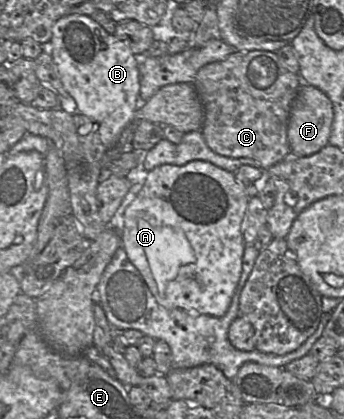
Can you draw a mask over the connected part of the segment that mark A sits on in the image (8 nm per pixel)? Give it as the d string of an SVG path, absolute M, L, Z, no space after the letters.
M206 161L183 166L164 164L146 173L144 182L122 217L121 247L138 269L157 303L166 309L222 317L231 305L241 272L246 243L243 220L249 197L234 173Z

